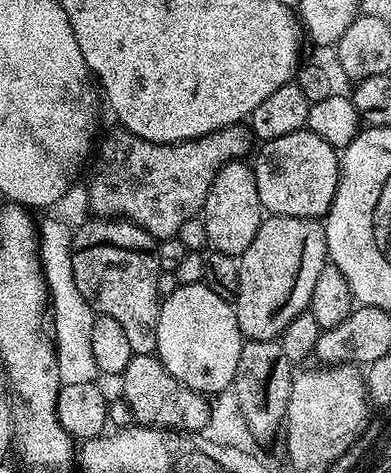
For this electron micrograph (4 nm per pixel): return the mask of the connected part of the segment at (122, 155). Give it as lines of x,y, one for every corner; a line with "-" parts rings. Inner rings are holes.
238,123
234,126
230,126
229,128
214,130
214,134
206,134
197,140
183,140
177,144
155,144
154,142
146,142
142,138
138,138
134,134
130,134
123,130
116,130
116,133
114,133
113,136
108,136
104,141
102,140
103,139
99,141
98,151
94,156
96,165
92,168
92,178
90,180
90,188
88,190
90,204
93,210
96,211
93,213
100,218
123,218
131,220
133,224
136,224
142,230
146,230
157,241
162,241
168,239
170,236
177,235
180,227
182,226
182,222
193,219
193,217
195,217
197,213
203,209
206,194
210,190
210,186
214,182
214,178
218,174
218,170
222,170
222,166
226,166
231,160
238,160
247,157
246,154
248,152
248,140
250,141
250,132
243,123

